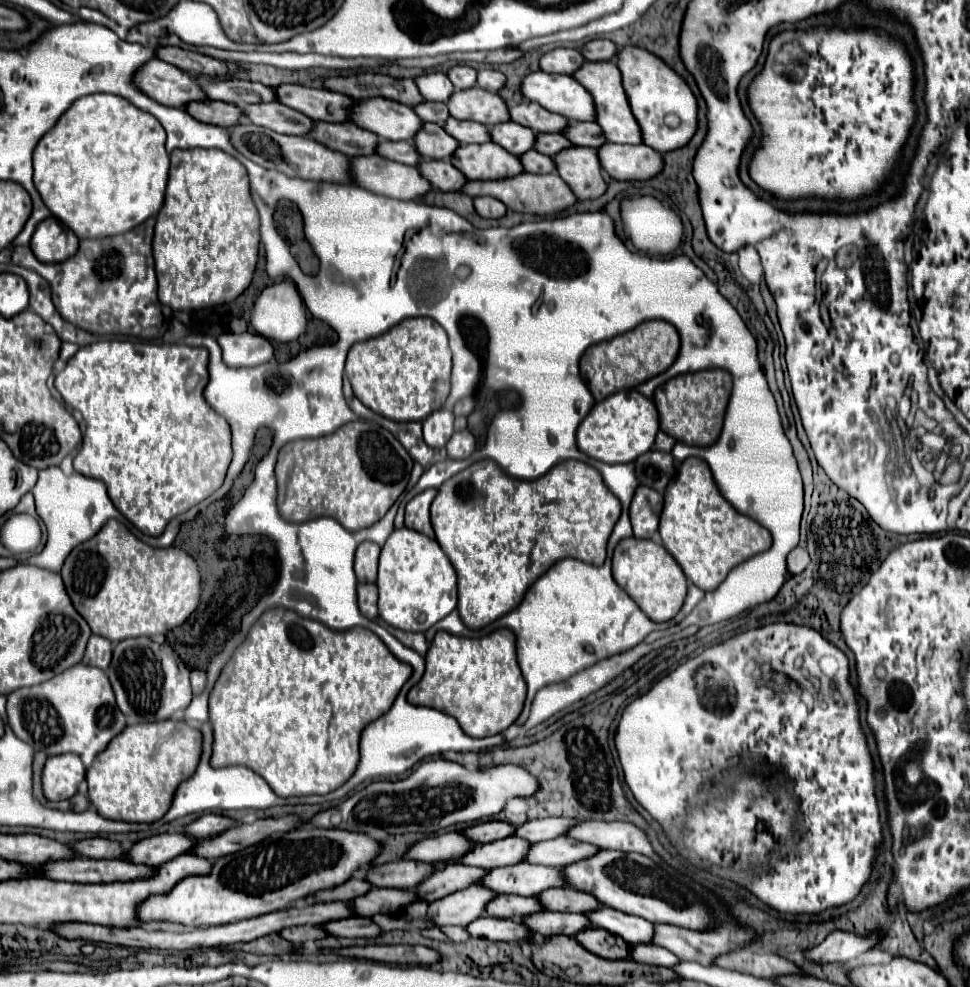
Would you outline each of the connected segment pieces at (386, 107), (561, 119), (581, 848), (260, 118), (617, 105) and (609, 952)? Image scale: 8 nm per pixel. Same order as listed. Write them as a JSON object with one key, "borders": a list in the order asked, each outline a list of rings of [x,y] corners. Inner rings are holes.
{"borders":[[[[386,98],[358,100],[350,114],[350,122],[384,140],[412,140],[424,124],[422,118],[414,114],[412,106],[402,106]]],[[[522,102],[514,108],[510,108],[510,116],[514,122],[522,124],[522,126],[528,126],[532,128],[534,132],[562,132],[566,130],[566,126],[570,126],[570,120],[566,116],[560,116],[560,114],[554,114],[542,106],[538,106],[538,102]]],[[[564,836],[564,838],[554,838],[554,840],[532,844],[530,854],[526,856],[526,862],[564,868],[564,866],[570,866],[570,862],[592,858],[594,854],[598,854],[598,850],[600,850],[598,846],[590,846],[586,842],[578,842],[574,838]]],[[[280,102],[274,104],[252,104],[244,108],[246,118],[252,124],[264,126],[268,130],[274,130],[278,134],[296,134],[296,136],[308,136],[310,128],[314,128],[314,120],[304,116],[302,112],[288,108]]],[[[608,60],[608,62],[586,62],[580,70],[574,72],[574,78],[594,96],[594,102],[596,102],[596,112],[598,112],[598,118],[596,122],[602,126],[606,138],[610,142],[616,142],[616,144],[642,144],[642,134],[640,134],[640,126],[630,110],[630,102],[628,102],[628,96],[622,88],[622,74],[618,70],[618,64],[614,60]]],[[[602,928],[582,930],[576,936],[576,940],[592,954],[606,958],[606,960],[626,960],[630,954],[630,946],[622,938],[610,934],[608,930],[602,930]]]]}

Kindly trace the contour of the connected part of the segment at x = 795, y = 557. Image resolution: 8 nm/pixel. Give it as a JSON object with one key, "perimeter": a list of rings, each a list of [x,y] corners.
{"perimeter":[[[802,546],[794,548],[790,552],[790,556],[788,556],[788,570],[790,570],[790,574],[800,574],[808,566],[808,562],[810,562],[810,556],[806,554],[806,548],[802,548]]]}

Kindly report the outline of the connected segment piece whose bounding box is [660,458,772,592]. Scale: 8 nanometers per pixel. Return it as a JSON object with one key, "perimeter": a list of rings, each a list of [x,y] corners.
{"perimeter":[[[700,458],[684,460],[678,466],[676,478],[666,488],[664,510],[662,510],[662,516],[660,516],[660,536],[662,536],[664,548],[680,564],[686,578],[690,582],[694,582],[698,588],[702,588],[704,592],[714,590],[728,576],[728,572],[734,566],[738,566],[740,562],[748,560],[750,556],[756,556],[756,554],[760,554],[760,552],[764,552],[772,546],[772,534],[764,526],[760,526],[758,522],[752,522],[752,518],[740,514],[722,498],[708,464]]]}

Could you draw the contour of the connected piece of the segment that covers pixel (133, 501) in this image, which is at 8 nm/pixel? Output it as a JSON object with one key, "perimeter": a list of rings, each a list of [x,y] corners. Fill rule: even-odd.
{"perimeter":[[[100,340],[94,342],[90,346],[84,346],[76,352],[76,356],[72,356],[66,364],[66,368],[56,376],[56,390],[62,394],[64,402],[70,404],[72,408],[80,410],[84,420],[86,420],[86,434],[84,434],[84,442],[80,452],[74,458],[74,470],[84,474],[84,476],[92,476],[96,480],[102,480],[108,486],[108,496],[112,498],[114,506],[144,534],[148,536],[160,536],[166,528],[166,524],[176,518],[178,514],[184,514],[186,510],[190,510],[192,506],[200,504],[202,500],[206,500],[210,494],[214,494],[224,478],[226,478],[226,470],[232,462],[232,434],[230,434],[230,426],[228,422],[212,410],[212,406],[204,400],[204,388],[208,384],[208,350],[206,348],[192,348],[186,344],[148,344],[148,342],[128,342],[128,340]]]}

